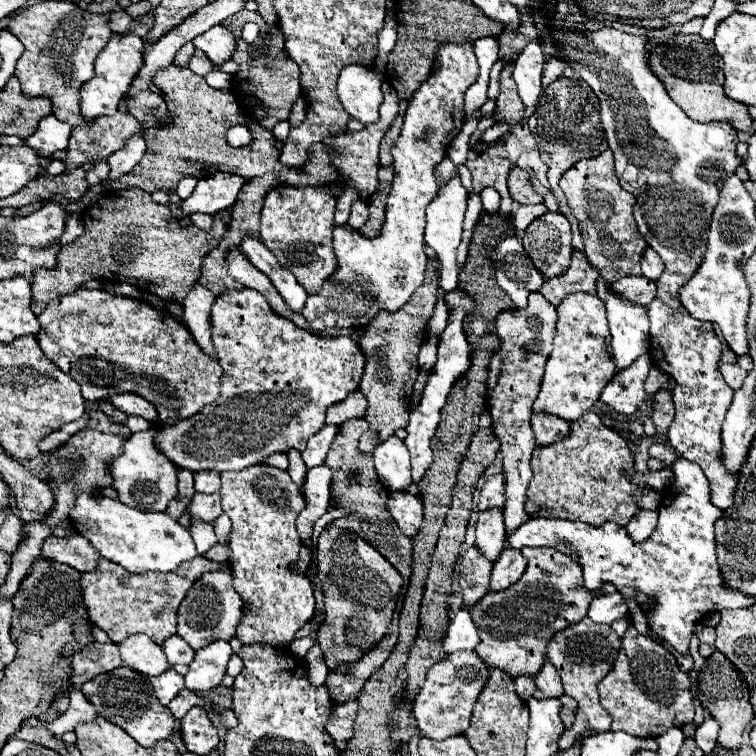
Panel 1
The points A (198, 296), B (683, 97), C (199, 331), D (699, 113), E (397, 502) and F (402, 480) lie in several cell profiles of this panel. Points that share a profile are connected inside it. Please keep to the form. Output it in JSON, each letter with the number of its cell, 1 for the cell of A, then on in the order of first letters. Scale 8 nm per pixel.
{"A":1,"B":2,"C":1,"D":2,"E":3,"F":4}

